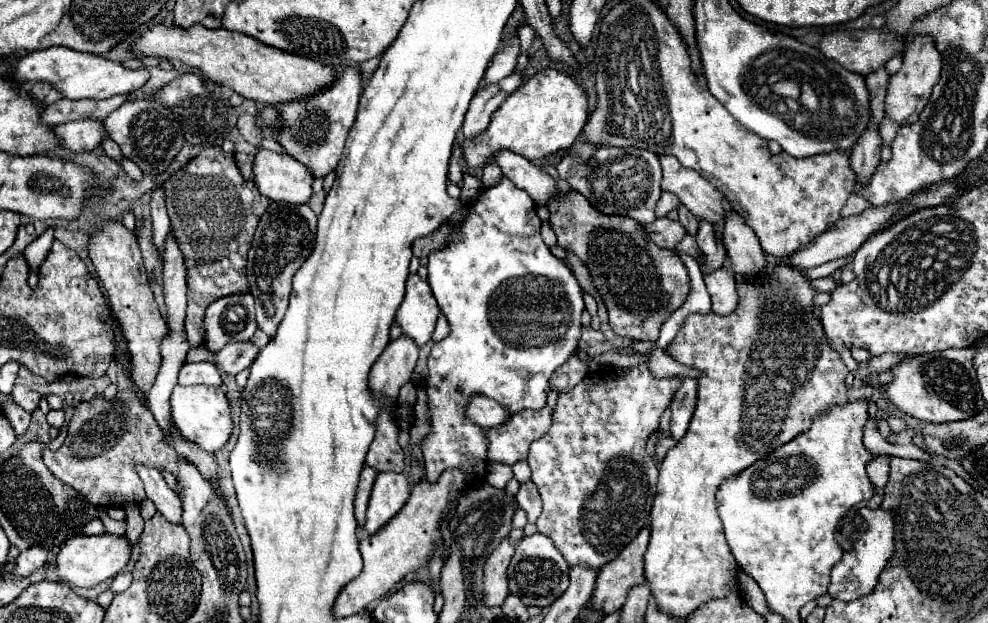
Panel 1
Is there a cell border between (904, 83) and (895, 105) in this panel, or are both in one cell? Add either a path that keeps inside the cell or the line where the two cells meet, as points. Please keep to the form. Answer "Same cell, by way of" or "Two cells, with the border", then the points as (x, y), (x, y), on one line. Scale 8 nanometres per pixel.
Same cell, by way of (900, 94)

